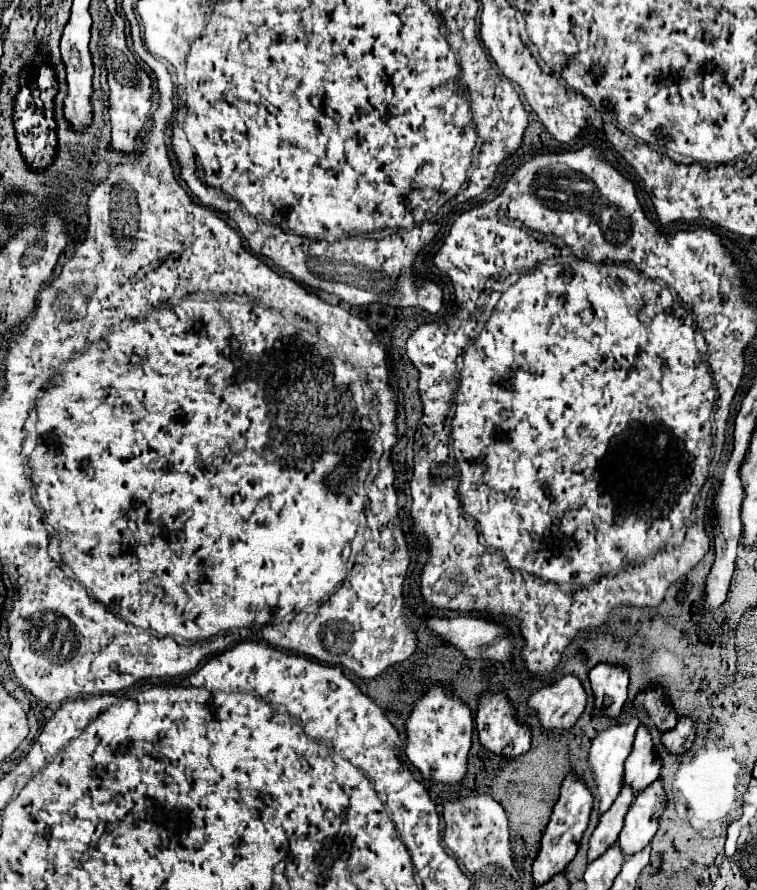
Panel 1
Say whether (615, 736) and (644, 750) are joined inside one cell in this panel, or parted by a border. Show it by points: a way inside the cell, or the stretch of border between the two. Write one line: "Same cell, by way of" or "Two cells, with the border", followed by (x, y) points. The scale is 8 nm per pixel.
Two cells, with the border (623, 786), (622, 777), (624, 763), (626, 762), (628, 755), (630, 755), (630, 753), (632, 752), (633, 742), (636, 733), (638, 727), (641, 725)

